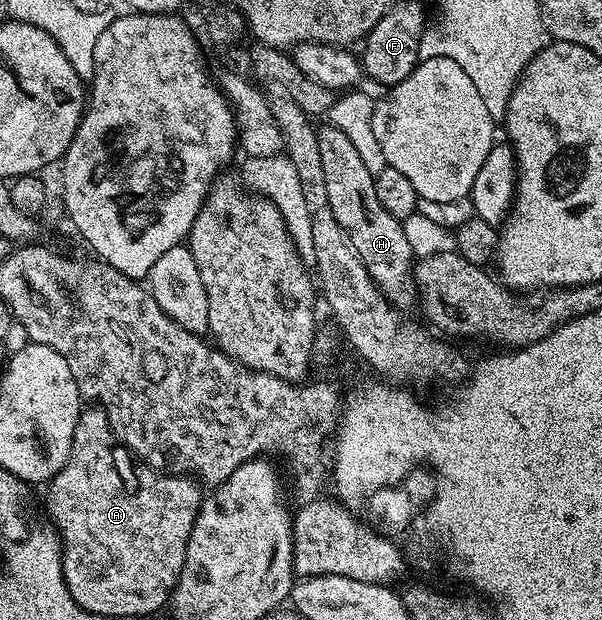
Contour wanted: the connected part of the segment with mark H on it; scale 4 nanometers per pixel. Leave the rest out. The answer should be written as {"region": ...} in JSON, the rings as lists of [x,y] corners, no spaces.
{"region":[[[325,123],[324,126],[321,124],[316,138],[318,139],[318,155],[322,155],[322,171],[326,178],[326,199],[330,199],[330,211],[334,211],[334,219],[338,219],[342,231],[346,231],[346,235],[354,243],[354,248],[358,251],[358,259],[362,259],[369,278],[384,293],[386,299],[398,310],[411,310],[411,305],[417,304],[418,294],[414,272],[414,254],[410,242],[406,239],[403,224],[397,217],[390,215],[390,211],[386,211],[386,207],[382,207],[381,201],[378,200],[375,176],[362,161],[357,148],[350,143],[350,139],[340,129],[331,123]]]}

